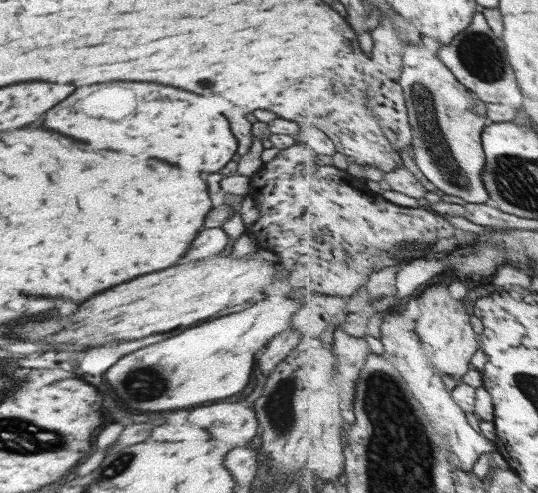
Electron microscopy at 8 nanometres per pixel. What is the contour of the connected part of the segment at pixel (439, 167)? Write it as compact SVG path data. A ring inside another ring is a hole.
M417 38L415 43L406 45L401 78L415 135L415 158L428 180L446 194L485 204L492 198L484 179L488 167L484 147L484 130L489 125L487 103L460 82L439 54Z

